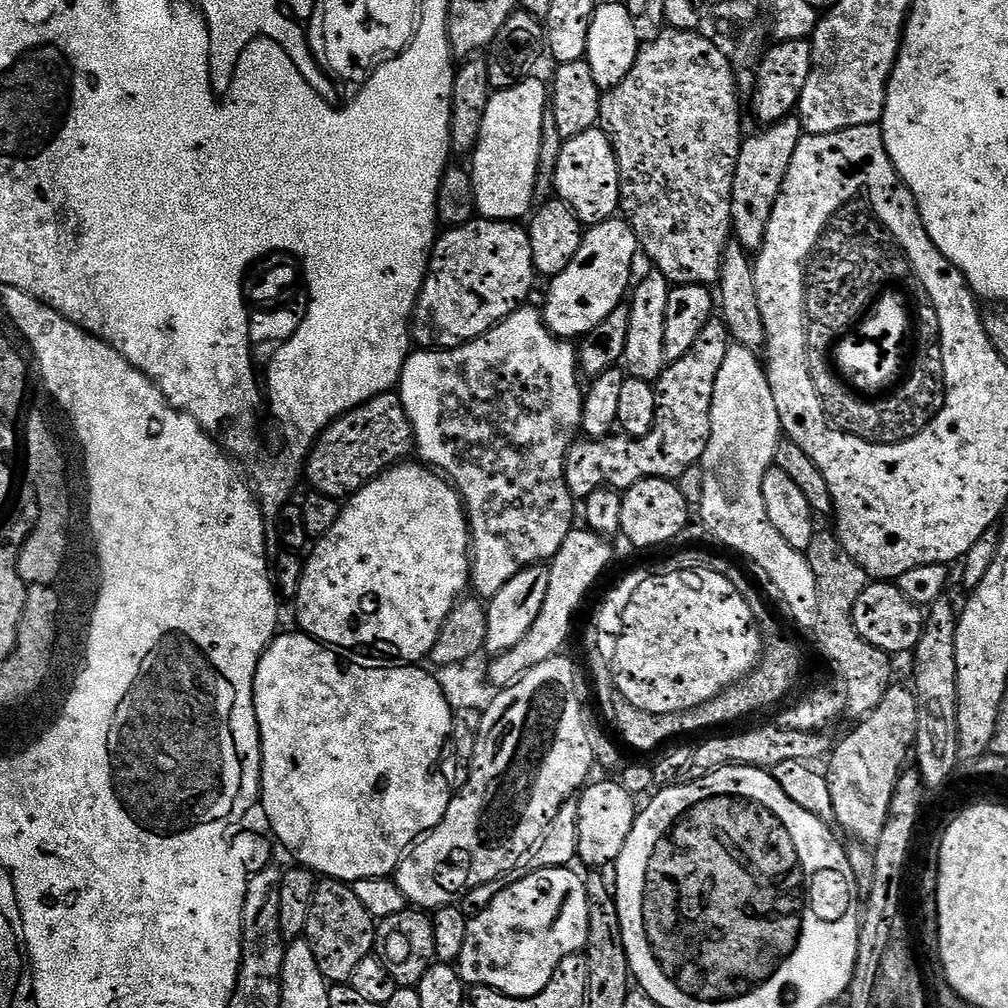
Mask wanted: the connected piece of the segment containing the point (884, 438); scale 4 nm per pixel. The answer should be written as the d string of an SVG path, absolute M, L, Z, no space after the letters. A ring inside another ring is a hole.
M808 325L808 365L810 378L814 382L814 390L818 390L818 398L822 398L824 409L828 412L828 419L832 427L841 428L851 436L869 440L872 444L900 444L903 440L914 438L925 428L938 413L944 409L944 374L932 374L932 370L922 362L916 365L903 377L904 385L893 396L885 398L881 404L875 404L875 399L865 398L857 394L830 367L830 358L826 356L825 348L831 349L834 344L832 326ZM828 364L829 368L828 369ZM842 383L842 390L840 384Z

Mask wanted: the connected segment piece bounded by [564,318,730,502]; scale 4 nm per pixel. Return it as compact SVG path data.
M713 318L698 334L692 349L681 360L673 360L665 367L654 384L656 417L650 434L635 438L613 434L603 440L580 438L573 443L564 464L564 481L577 501L587 500L594 490L605 486L627 490L631 484L650 478L676 482L690 466L703 461L706 442L710 442L714 382L718 370L722 370L729 343L727 326Z

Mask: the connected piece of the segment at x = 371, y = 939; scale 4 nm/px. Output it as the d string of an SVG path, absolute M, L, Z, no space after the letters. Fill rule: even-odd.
M321 879L314 889L308 909L308 945L314 950L318 970L324 979L336 986L349 983L358 970L362 958L373 955L378 944L378 924L358 902L358 894L347 883L338 880Z

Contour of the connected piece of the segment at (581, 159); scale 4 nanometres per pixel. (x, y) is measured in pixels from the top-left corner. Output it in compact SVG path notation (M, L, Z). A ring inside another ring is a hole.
M591 128L561 143L554 192L572 209L584 226L611 220L621 211L620 171L616 155L603 128Z

